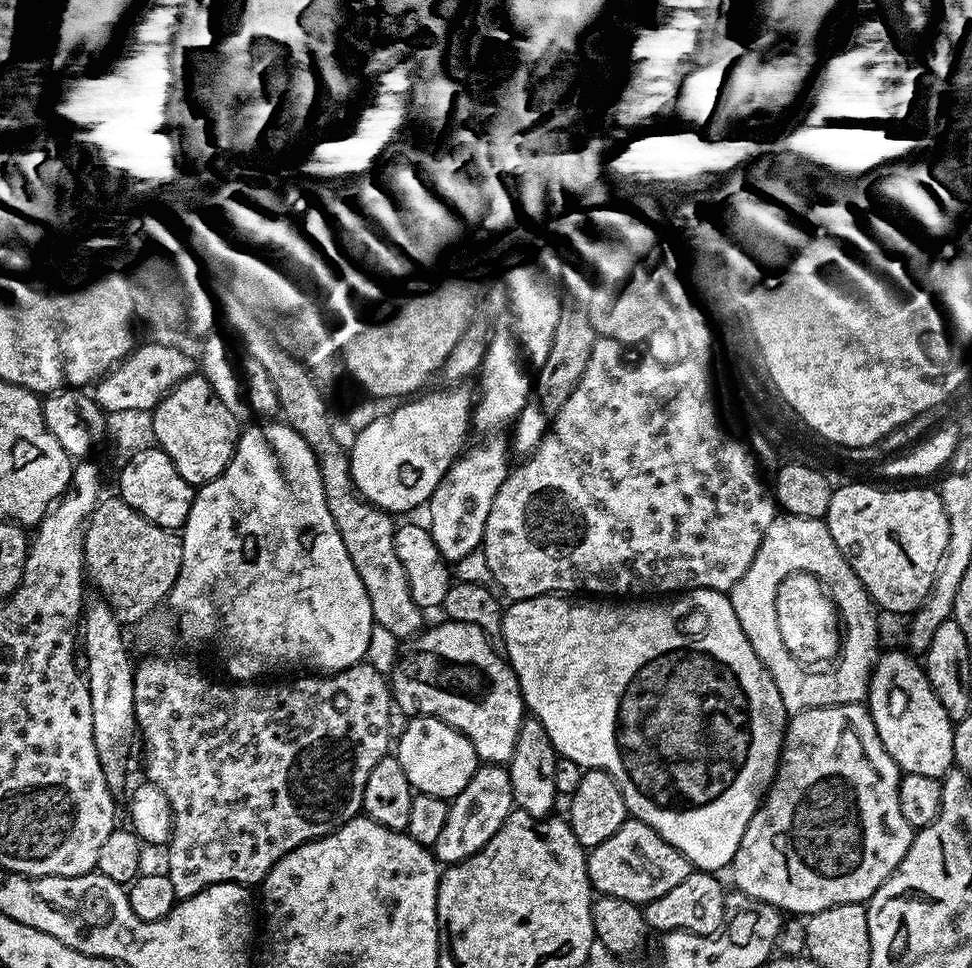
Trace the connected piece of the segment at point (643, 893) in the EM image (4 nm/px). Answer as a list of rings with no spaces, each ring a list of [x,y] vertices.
[[[629,818],[598,846],[587,853],[588,881],[600,896],[622,898],[626,902],[643,906],[654,898],[662,898],[682,878],[694,871],[688,859],[674,846],[670,846],[646,822]]]

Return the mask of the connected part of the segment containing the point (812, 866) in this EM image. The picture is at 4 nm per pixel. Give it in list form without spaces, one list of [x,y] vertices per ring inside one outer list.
[[[863,703],[835,704],[825,708],[807,708],[805,712],[795,713],[789,719],[784,729],[784,747],[780,750],[780,762],[776,766],[776,776],[772,785],[760,805],[757,812],[752,815],[746,826],[746,834],[742,834],[742,842],[738,842],[738,850],[734,854],[730,865],[732,880],[739,891],[746,893],[750,898],[766,902],[770,906],[780,909],[781,913],[793,912],[796,916],[807,918],[830,907],[843,904],[864,904],[872,899],[872,896],[894,874],[894,870],[906,858],[906,850],[910,850],[914,830],[906,817],[902,815],[902,808],[898,806],[898,790],[900,789],[900,767],[886,754],[886,746],[882,746],[882,738],[878,738],[878,730],[874,730],[874,722],[867,707]]]

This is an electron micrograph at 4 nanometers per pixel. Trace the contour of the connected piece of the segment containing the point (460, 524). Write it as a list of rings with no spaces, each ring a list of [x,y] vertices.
[[[488,438],[485,444],[465,451],[444,475],[442,482],[434,490],[426,505],[428,520],[426,527],[434,538],[434,546],[449,562],[464,560],[472,551],[479,549],[484,543],[486,518],[490,518],[490,506],[494,506],[494,498],[508,477],[510,463],[510,444],[504,438]]]

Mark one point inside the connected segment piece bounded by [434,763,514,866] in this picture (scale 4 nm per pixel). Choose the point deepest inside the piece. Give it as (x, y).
(474, 815)

